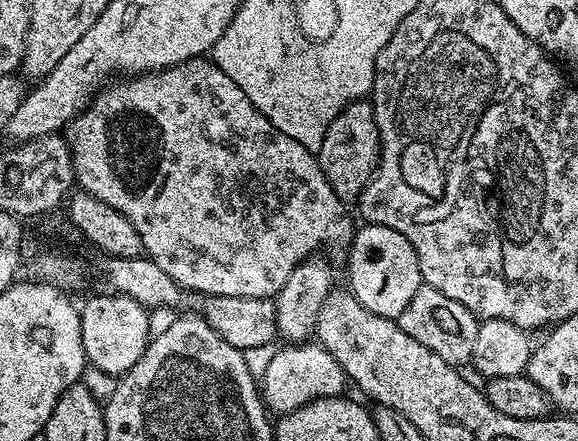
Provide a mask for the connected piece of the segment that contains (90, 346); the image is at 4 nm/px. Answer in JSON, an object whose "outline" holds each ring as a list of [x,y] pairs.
{"outline":[[[94,295],[81,306],[81,341],[87,362],[97,371],[115,377],[126,373],[146,351],[151,336],[149,310],[127,295]]]}

